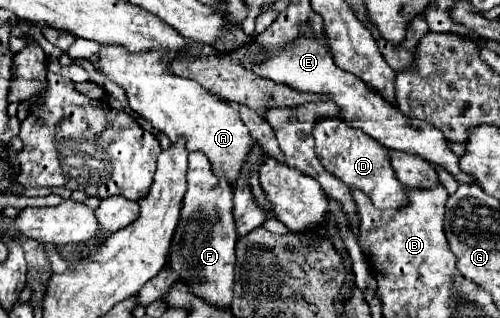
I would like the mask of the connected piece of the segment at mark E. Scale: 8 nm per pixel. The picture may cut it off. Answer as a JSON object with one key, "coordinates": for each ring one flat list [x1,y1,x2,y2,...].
{"coordinates":[[300,37,292,43,288,43,280,53,268,53,268,59,260,65,250,65,250,57,246,59,246,67,252,71,258,71,260,77,268,77,276,83,286,83,294,87,296,91,310,91,310,93,328,93,334,103,342,109,342,119,350,123,356,129,362,129,366,135,374,137,378,143,382,143,388,149,398,149,406,153,420,155,422,159,442,165,448,173,456,177,460,183,470,183,470,175,462,173,458,169,458,157,450,151,446,145,446,137,436,129,430,127,430,123,422,119,410,119,402,115,394,105,386,103,378,93,374,93,366,83,362,83,356,75,350,75,348,71,342,71,336,67,334,59,330,57,330,51,326,49,326,43]]}

